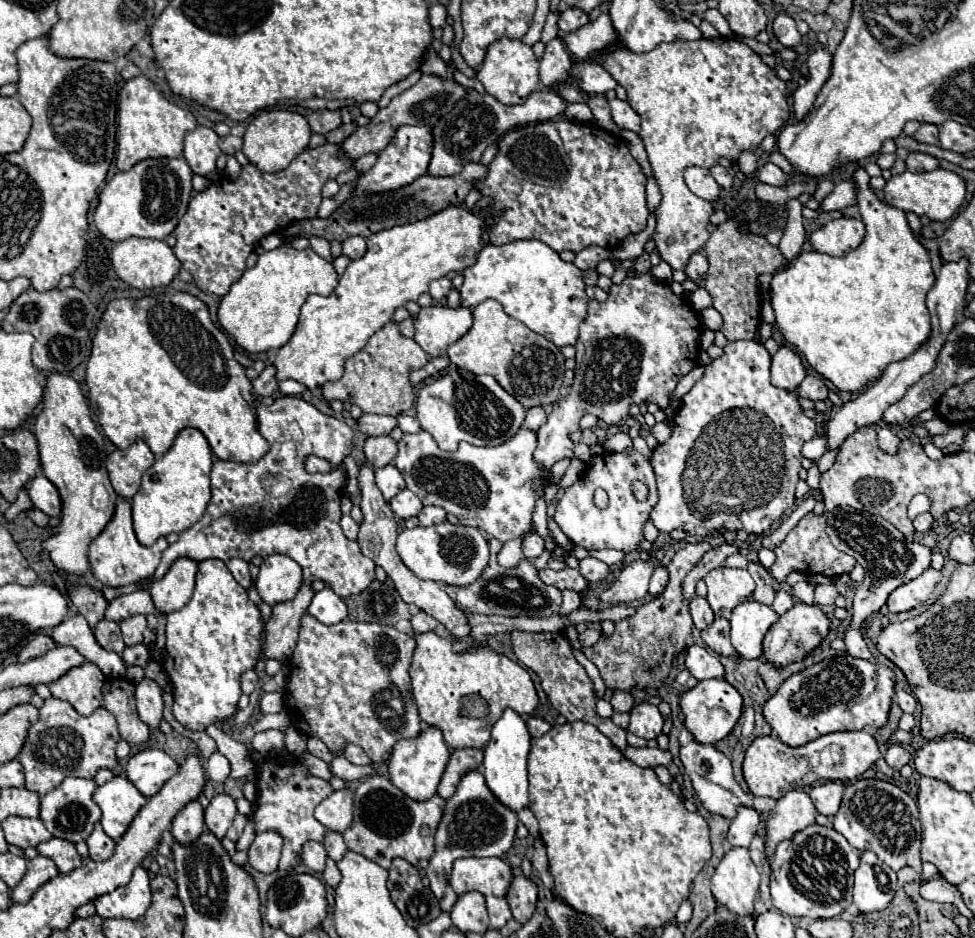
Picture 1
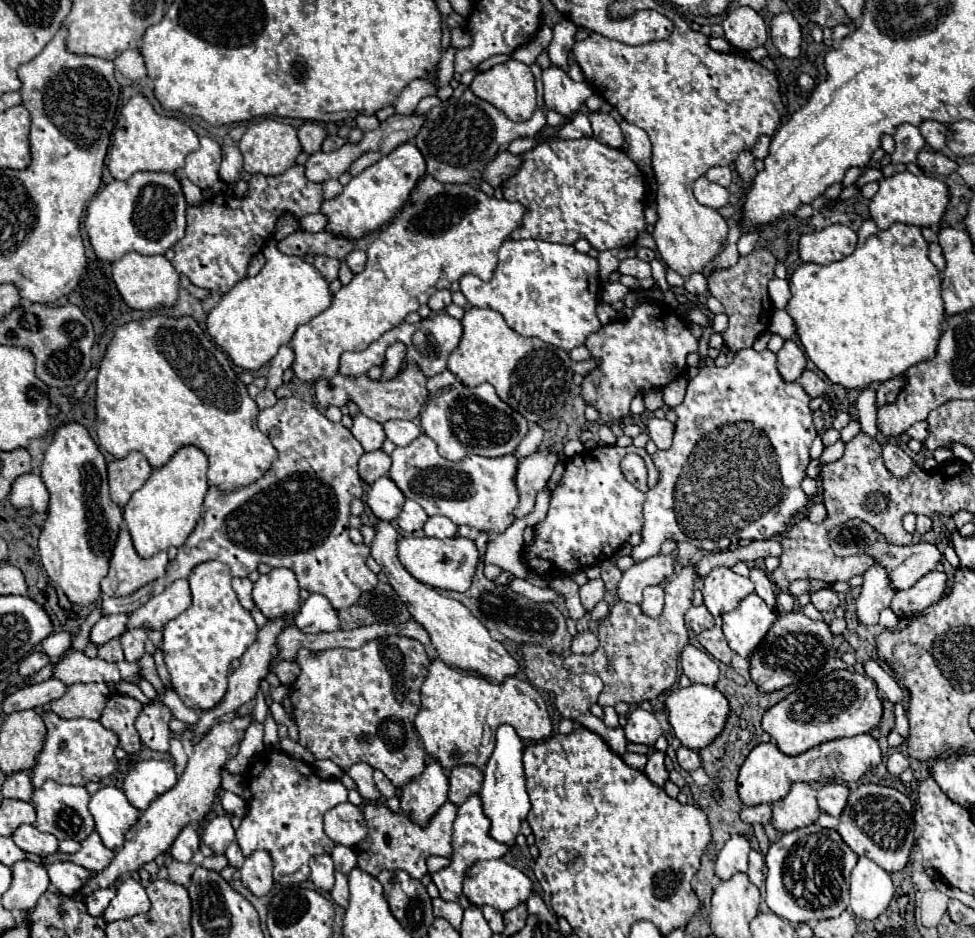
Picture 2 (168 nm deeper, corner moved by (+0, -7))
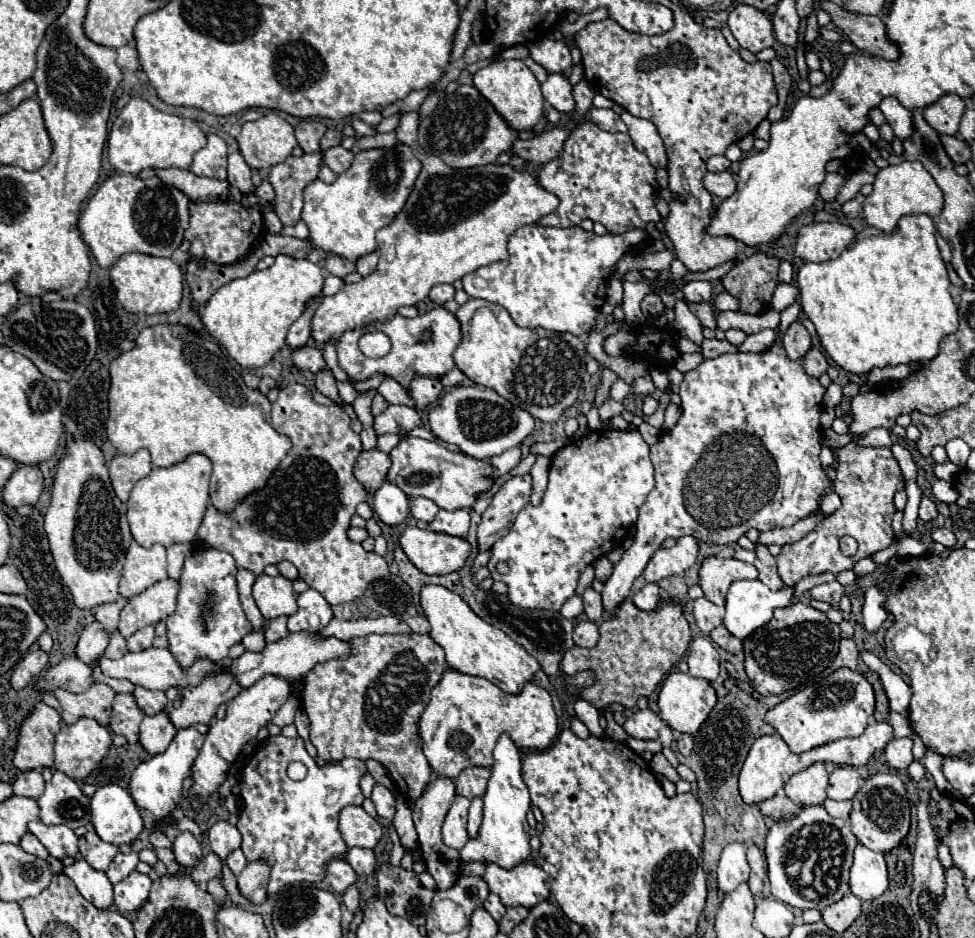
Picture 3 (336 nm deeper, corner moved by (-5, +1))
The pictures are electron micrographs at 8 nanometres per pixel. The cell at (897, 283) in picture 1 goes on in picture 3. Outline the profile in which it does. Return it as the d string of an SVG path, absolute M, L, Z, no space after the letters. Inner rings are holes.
M913 214L913 216L903 216L899 220L899 224L895 226L893 232L881 232L877 228L867 226L863 232L859 232L855 236L855 240L843 250L843 254L835 260L827 260L827 262L805 262L799 272L797 272L797 286L801 292L801 306L805 316L815 324L817 334L821 338L821 344L825 348L825 352L847 372L853 374L869 374L873 368L885 368L885 366L895 366L895 364L911 364L911 362L925 362L925 360L933 360L939 352L939 342L943 336L953 334L957 330L957 306L953 302L953 296L949 294L951 282L949 282L949 274L945 268L945 262L939 254L937 248L937 240L935 240L935 224L931 220L931 216L927 214Z

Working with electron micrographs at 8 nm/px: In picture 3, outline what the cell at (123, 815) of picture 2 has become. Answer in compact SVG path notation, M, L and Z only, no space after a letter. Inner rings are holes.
M117 784L101 786L93 794L91 824L103 842L115 846L131 844L143 832L143 820L137 804L131 794Z

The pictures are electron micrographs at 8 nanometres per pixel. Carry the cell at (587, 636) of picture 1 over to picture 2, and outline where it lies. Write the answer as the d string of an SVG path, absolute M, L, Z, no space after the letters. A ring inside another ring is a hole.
M580 632L572 638L574 654L592 654L598 648L598 638L592 632Z

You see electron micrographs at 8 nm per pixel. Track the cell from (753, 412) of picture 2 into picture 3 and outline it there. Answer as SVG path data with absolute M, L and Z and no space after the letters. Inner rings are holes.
M773 344L759 354L721 354L717 358L707 358L697 368L689 370L679 384L681 418L671 430L663 430L659 442L651 446L657 486L639 510L633 546L625 550L605 582L601 592L603 610L615 612L629 598L635 578L643 574L647 562L661 548L665 538L691 534L709 544L733 544L751 528L757 528L759 532L789 528L801 518L817 512L819 500L829 486L827 472L819 462L819 414L823 394L825 388L819 380L803 370L801 360L789 360L781 344Z

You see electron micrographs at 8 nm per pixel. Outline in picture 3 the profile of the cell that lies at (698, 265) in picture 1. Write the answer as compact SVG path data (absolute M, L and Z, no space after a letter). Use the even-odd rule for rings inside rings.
M689 282L683 286L681 292L685 302L709 302L713 294L709 282Z

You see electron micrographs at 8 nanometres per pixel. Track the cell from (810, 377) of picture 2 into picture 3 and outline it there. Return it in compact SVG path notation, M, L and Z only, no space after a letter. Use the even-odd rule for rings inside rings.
M811 348L805 356L803 356L803 366L805 366L805 372L819 378L825 370L827 370L827 360L825 356L817 350L817 348Z

